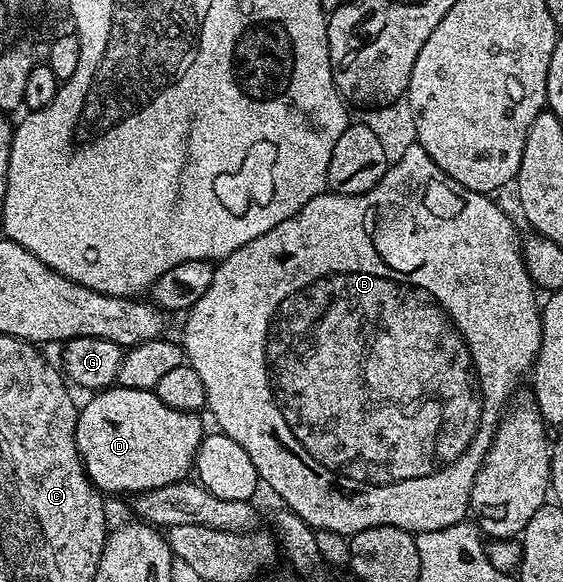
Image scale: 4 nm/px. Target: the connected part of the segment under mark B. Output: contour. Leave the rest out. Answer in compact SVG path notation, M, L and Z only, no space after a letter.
M414 143L406 150L406 154L402 155L400 161L388 165L386 174L378 182L378 186L374 186L366 194L343 196L337 192L325 190L319 196L310 198L310 202L306 202L306 206L302 206L302 210L298 210L290 218L286 218L286 222L278 222L278 226L274 226L274 230L266 230L266 234L262 234L262 238L254 238L254 242L246 242L246 246L234 250L234 254L230 254L215 265L216 273L214 282L210 284L210 290L206 290L206 294L202 294L202 298L198 298L195 306L187 309L186 315L183 317L183 319L185 318L184 337L182 337L184 354L187 363L191 364L194 370L198 370L198 378L202 378L202 386L206 386L207 411L212 411L213 418L220 423L217 424L219 431L234 438L234 442L238 442L238 446L242 446L242 450L246 450L246 454L250 454L250 462L254 462L261 481L272 487L273 494L281 500L279 503L283 507L289 508L294 514L298 514L298 518L302 518L311 528L351 534L366 530L370 526L389 524L398 526L407 532L419 534L438 530L445 524L457 523L456 515L460 512L460 504L464 504L470 498L474 478L490 450L492 439L496 437L496 428L500 424L502 413L509 401L513 399L513 397L511 398L512 391L515 390L520 376L527 377L533 371L536 358L540 355L540 343L542 342L542 304L539 299L536 301L538 289L532 283L528 273L528 262L522 247L522 236L516 233L515 222L492 200L495 199L491 195L466 190L466 186L454 182L454 178L447 176L432 161L430 154L426 154L426 150L421 144Z

